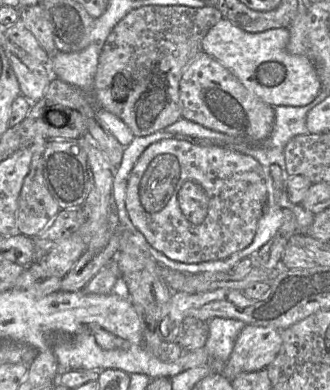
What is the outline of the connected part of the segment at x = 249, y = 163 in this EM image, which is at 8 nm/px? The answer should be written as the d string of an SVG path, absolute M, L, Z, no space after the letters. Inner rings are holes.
M164 139L148 146L128 178L125 207L134 227L147 243L172 260L199 263L228 258L251 244L267 201L263 166L252 156L219 146Z

